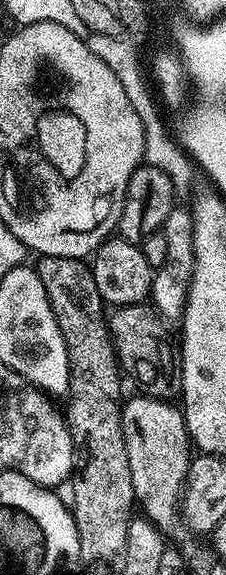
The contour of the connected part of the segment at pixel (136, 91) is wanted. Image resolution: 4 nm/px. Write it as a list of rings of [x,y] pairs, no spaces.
[[[92,33],[86,35],[85,41],[89,52],[93,52],[93,56],[97,56],[97,60],[105,63],[115,73],[117,80],[121,80],[121,88],[125,88],[125,96],[129,96],[129,104],[133,104],[133,108],[141,120],[143,125],[143,157],[146,165],[153,168],[161,168],[161,172],[165,172],[165,176],[169,176],[176,195],[183,196],[183,194],[189,193],[191,185],[195,182],[197,166],[180,143],[174,137],[171,139],[167,135],[167,130],[163,127],[163,122],[159,119],[158,112],[155,111],[156,99],[151,99],[151,94],[147,91],[146,84],[143,83],[143,74],[139,71],[139,62],[135,59],[135,54],[131,51],[130,44],[127,43],[130,41]]]

